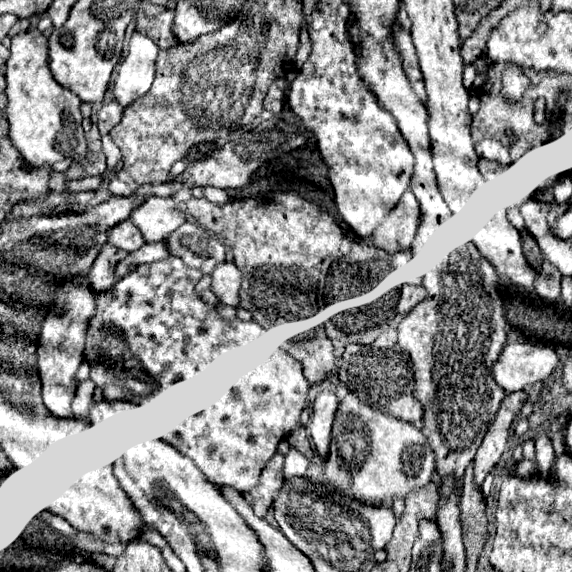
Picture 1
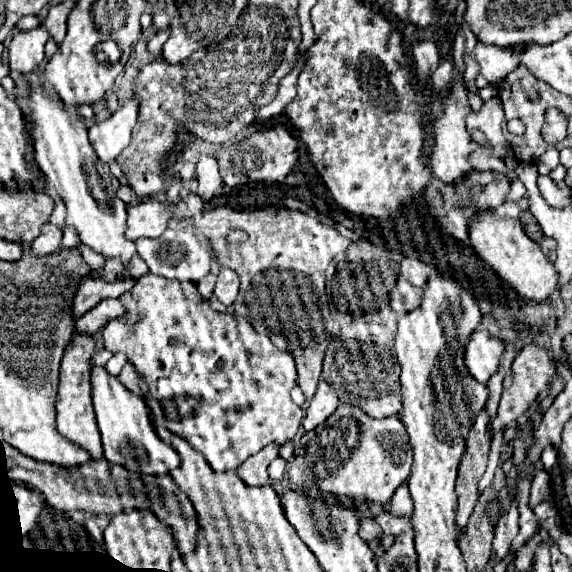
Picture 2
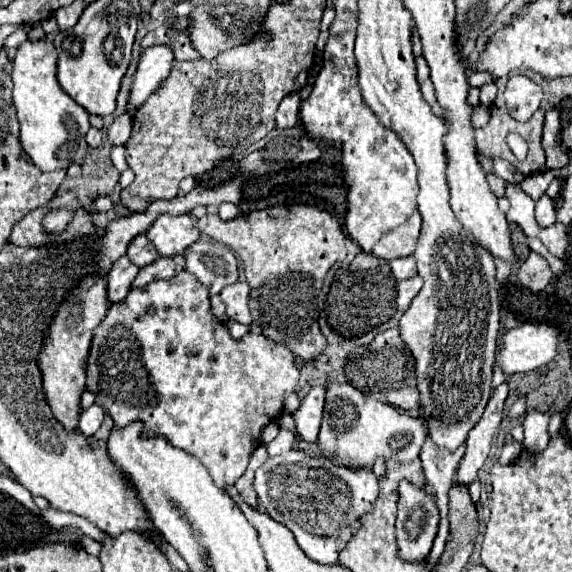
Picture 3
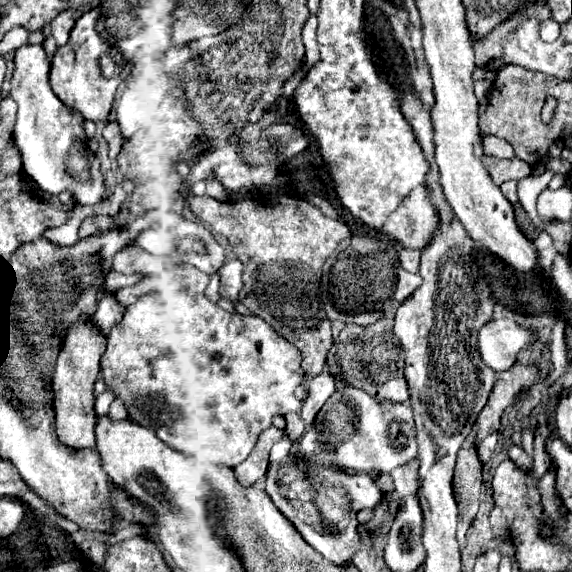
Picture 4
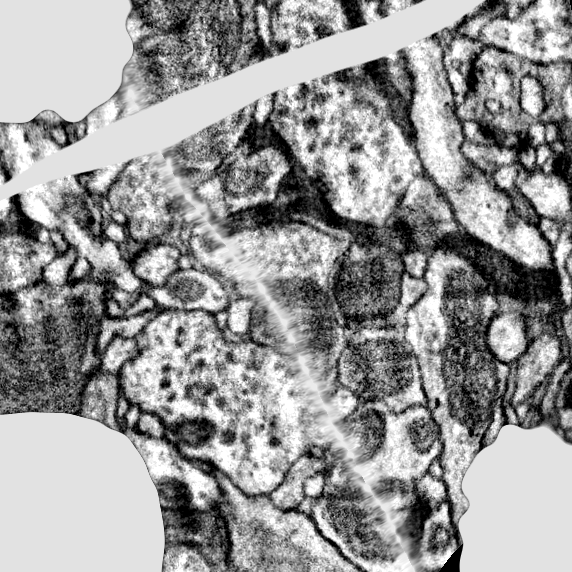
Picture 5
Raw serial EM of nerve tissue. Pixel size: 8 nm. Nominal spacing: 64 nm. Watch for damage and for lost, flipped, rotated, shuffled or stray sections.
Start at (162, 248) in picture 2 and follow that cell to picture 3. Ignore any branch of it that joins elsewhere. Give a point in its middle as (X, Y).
(212, 264)

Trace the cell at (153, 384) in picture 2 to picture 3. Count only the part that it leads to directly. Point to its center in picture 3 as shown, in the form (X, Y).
(160, 358)

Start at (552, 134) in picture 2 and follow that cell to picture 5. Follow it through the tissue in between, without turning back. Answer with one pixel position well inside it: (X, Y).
(533, 103)

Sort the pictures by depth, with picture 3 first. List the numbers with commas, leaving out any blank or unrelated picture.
3, 1, 4, 5, 2

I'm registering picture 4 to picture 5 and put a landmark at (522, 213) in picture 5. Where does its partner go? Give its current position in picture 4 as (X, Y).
(525, 223)

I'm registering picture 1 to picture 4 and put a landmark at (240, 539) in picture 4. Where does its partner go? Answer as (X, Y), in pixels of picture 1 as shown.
(250, 563)

